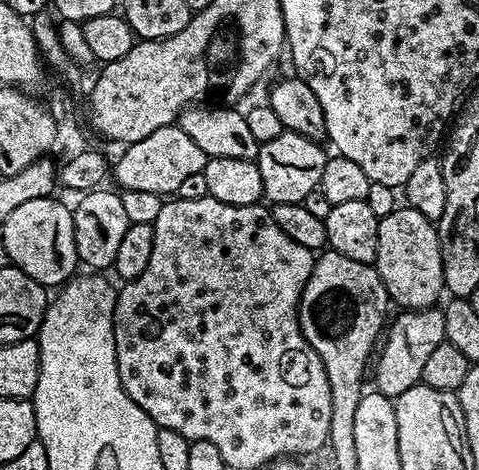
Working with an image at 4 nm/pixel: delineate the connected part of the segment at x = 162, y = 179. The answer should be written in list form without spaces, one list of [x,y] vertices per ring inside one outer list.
[[[172,123],[145,135],[145,139],[128,144],[125,155],[113,165],[113,181],[120,185],[120,190],[128,189],[131,193],[167,193],[178,194],[182,181],[189,175],[203,171],[208,155],[185,135],[178,124]]]

